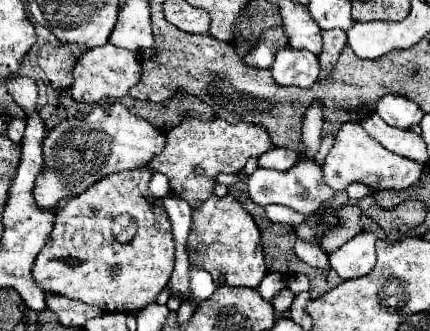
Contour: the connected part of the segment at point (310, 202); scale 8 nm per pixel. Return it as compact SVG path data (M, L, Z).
M305 157L291 171L257 169L253 175L247 177L247 193L249 193L251 201L255 201L261 207L271 205L271 203L281 203L303 215L315 213L323 201L327 201L335 195L335 191L323 183L323 169Z

